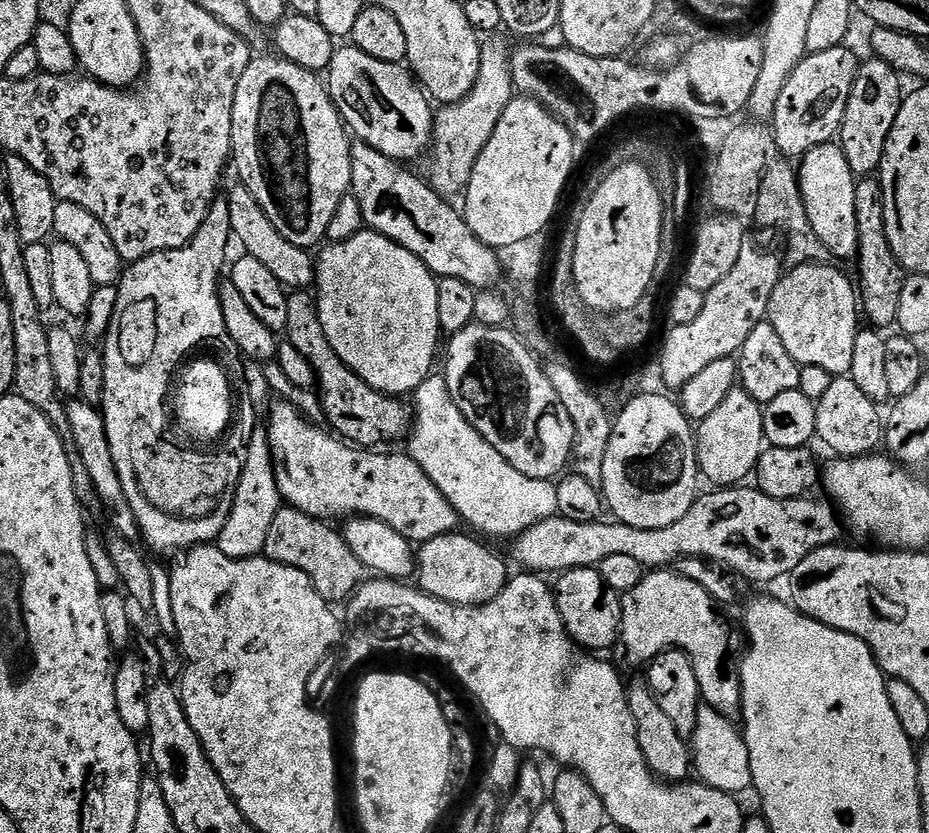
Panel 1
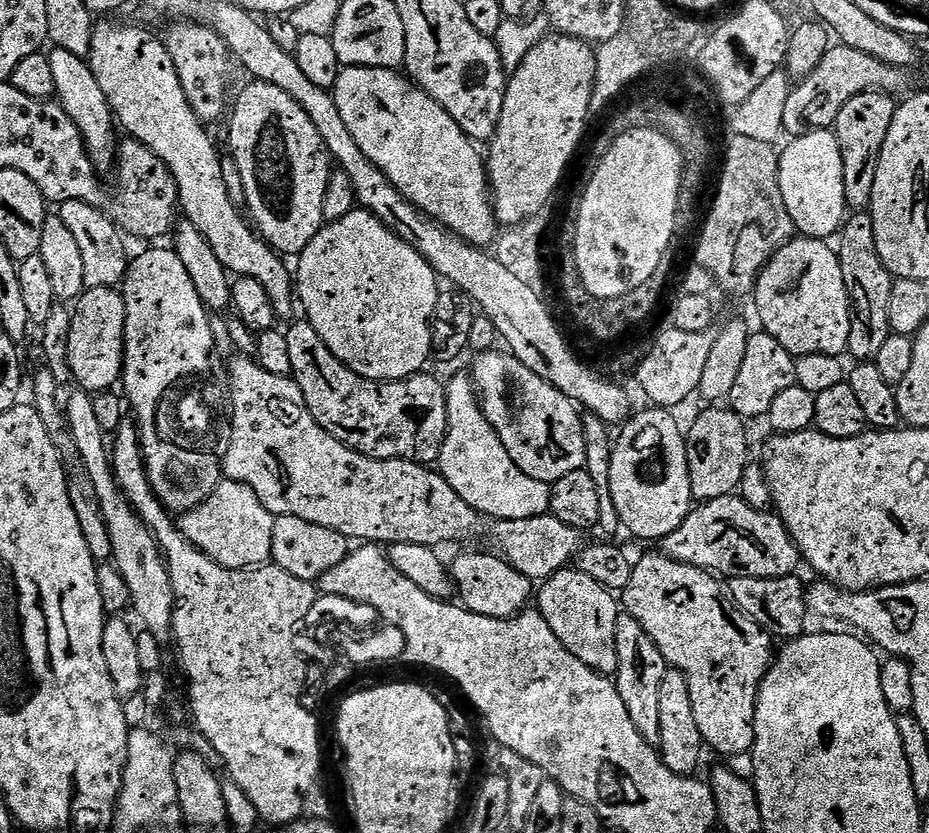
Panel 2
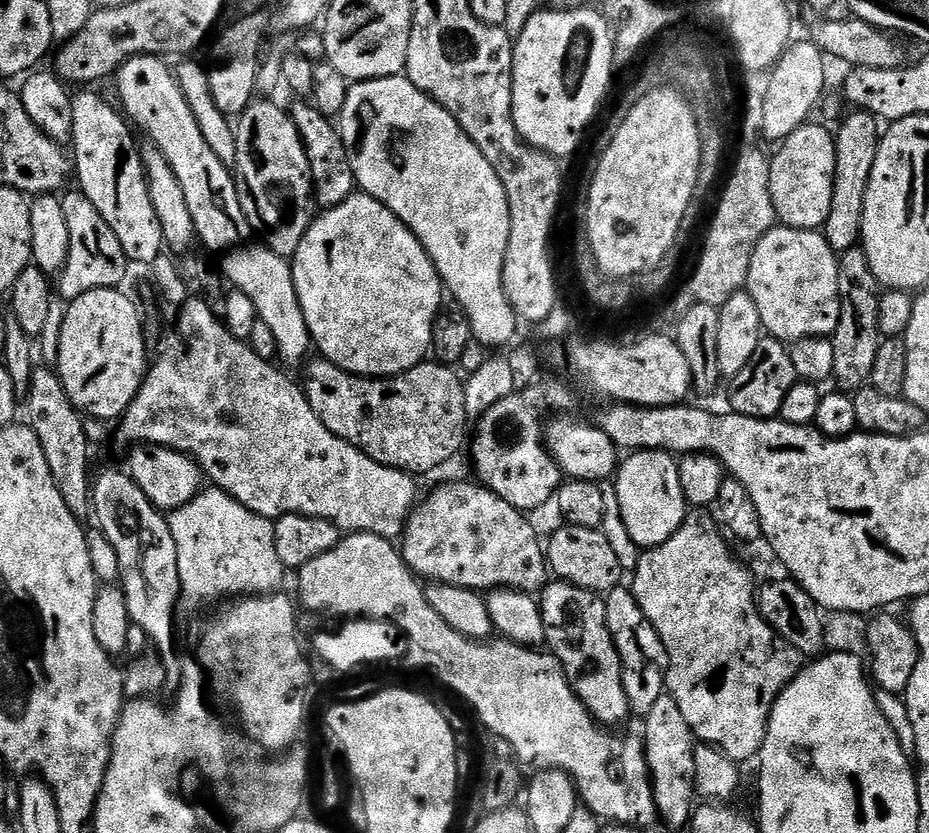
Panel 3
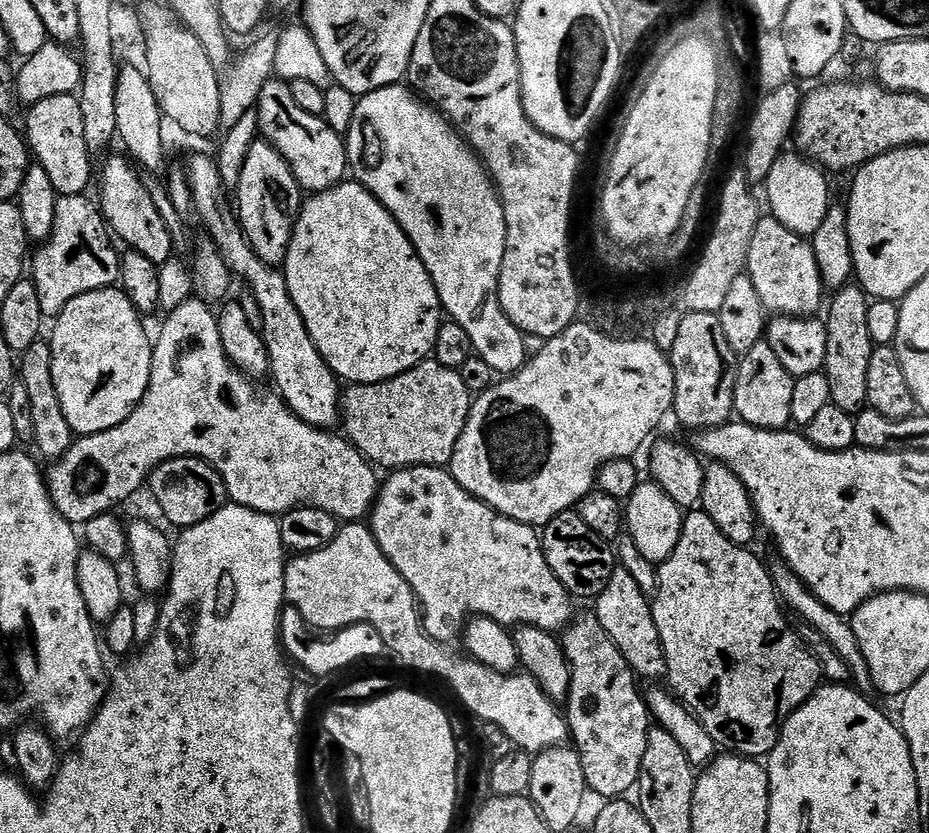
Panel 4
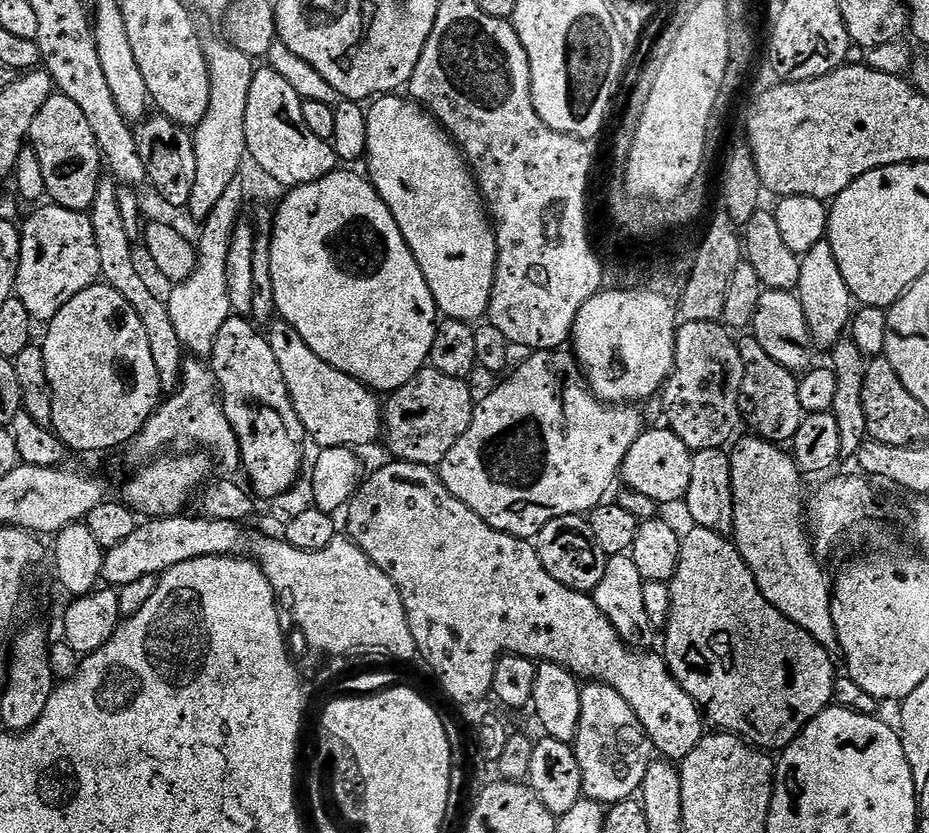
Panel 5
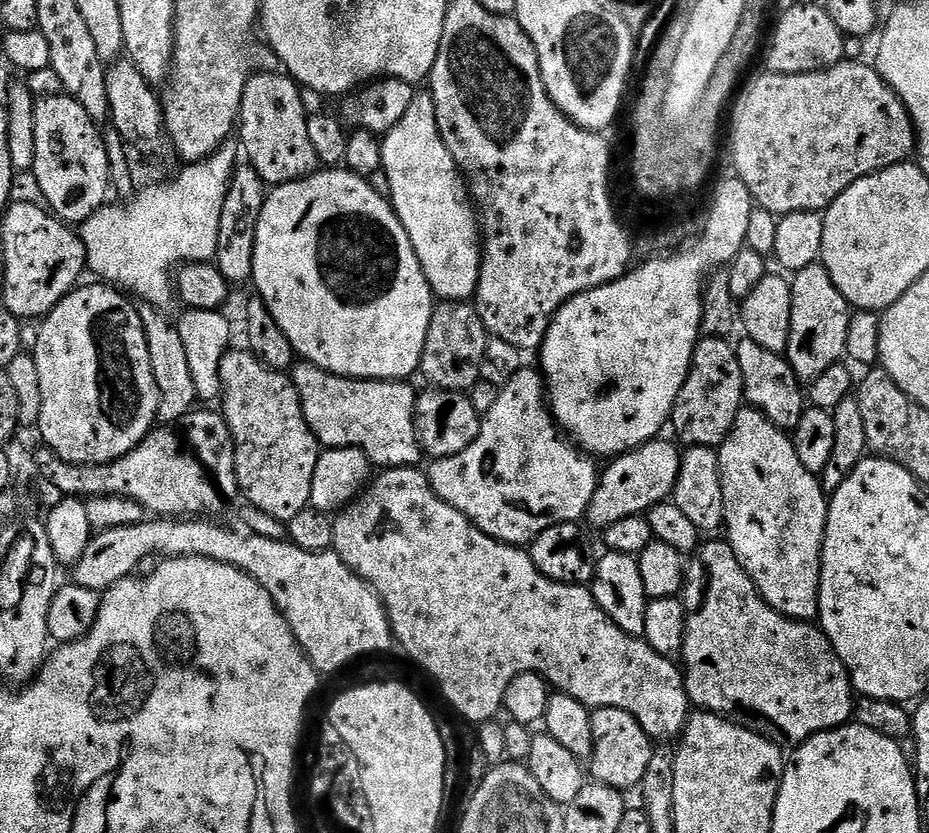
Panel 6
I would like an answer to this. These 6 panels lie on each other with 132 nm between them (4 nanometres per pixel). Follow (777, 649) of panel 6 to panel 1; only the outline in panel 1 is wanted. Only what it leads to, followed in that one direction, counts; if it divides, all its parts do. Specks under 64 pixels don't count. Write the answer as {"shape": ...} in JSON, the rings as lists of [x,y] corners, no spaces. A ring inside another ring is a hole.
{"shape":[[[652,570],[634,590],[623,593],[620,605],[619,643],[624,644],[630,663],[648,662],[659,652],[678,648],[694,662],[703,703],[729,718],[741,711],[740,664],[732,661],[732,628],[724,621],[717,601],[698,582],[690,582],[675,570]]]}

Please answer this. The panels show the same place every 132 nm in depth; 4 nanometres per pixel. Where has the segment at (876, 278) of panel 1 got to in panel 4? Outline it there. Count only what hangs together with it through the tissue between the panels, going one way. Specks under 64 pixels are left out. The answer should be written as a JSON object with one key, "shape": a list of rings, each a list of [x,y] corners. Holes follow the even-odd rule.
{"shape":[[[859,286],[835,289],[836,296],[827,305],[826,358],[822,369],[830,382],[832,403],[853,414],[861,411],[868,403],[866,394],[866,370],[870,370],[870,354],[874,347],[870,338],[870,318],[866,315],[870,297]]]}

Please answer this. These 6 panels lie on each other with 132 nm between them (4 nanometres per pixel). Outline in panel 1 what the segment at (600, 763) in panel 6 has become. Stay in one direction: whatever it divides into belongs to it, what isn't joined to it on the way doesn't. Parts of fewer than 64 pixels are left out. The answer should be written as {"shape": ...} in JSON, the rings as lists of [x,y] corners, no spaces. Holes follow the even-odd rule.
{"shape":[[[595,567],[571,568],[557,580],[560,581],[554,584],[554,591],[558,614],[562,614],[562,622],[573,641],[584,650],[608,648],[612,643],[615,645],[620,638],[622,622],[621,593],[606,586],[602,574]]]}

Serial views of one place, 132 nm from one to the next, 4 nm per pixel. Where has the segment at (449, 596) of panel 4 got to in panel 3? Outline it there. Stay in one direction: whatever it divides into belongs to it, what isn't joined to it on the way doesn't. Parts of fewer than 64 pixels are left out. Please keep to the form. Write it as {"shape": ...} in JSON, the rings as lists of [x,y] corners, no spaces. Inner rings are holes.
{"shape":[[[479,482],[444,484],[413,508],[412,517],[404,528],[402,555],[409,570],[428,582],[471,588],[481,594],[498,588],[516,588],[520,592],[536,594],[549,583],[550,569],[545,545],[536,537],[536,528],[528,520],[531,519],[510,506],[506,498],[498,498],[498,494]]]}

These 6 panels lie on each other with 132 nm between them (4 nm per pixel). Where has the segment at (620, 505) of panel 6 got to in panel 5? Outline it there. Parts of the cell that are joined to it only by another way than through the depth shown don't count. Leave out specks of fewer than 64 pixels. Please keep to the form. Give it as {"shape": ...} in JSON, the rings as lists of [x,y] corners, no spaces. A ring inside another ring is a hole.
{"shape":[[[645,427],[640,436],[630,446],[630,454],[626,454],[622,469],[623,487],[630,492],[646,494],[646,498],[656,501],[657,505],[672,504],[675,500],[683,501],[691,482],[692,451],[674,434],[671,428]]]}

